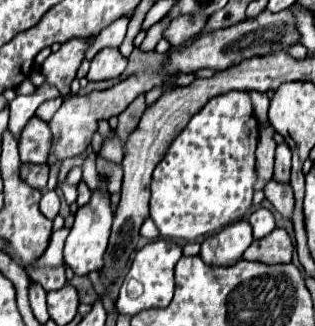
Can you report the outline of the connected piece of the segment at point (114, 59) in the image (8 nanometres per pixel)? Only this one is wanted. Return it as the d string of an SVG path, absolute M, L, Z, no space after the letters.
M102 49L92 61L90 61L90 71L86 75L88 81L104 81L104 79L114 79L120 77L122 71L126 69L126 59L118 53L118 49Z

